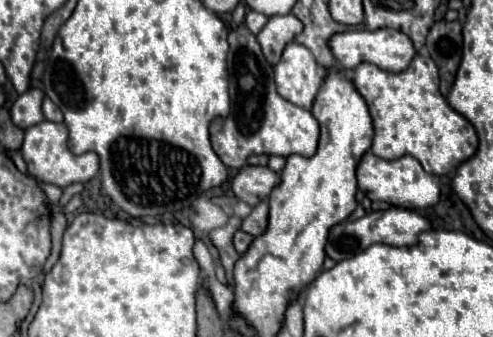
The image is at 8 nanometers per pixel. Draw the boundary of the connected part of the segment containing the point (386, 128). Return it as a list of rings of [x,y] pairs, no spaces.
[[[416,55],[402,73],[388,73],[372,63],[360,63],[354,69],[354,85],[366,99],[374,121],[374,155],[382,159],[412,155],[422,163],[426,173],[446,175],[476,153],[476,129],[440,95],[438,67],[430,57]]]

